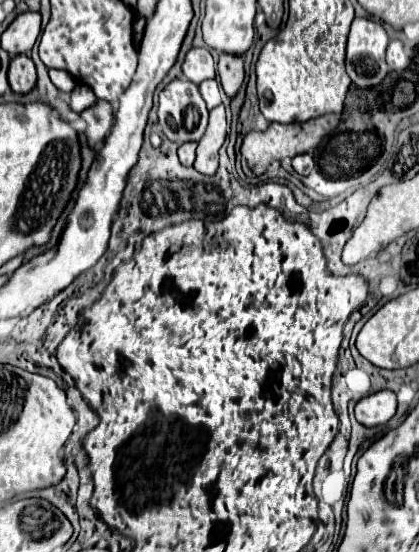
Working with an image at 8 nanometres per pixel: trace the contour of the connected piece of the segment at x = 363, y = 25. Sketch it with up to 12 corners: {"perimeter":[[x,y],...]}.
{"perimeter":[[366,17],[352,21],[346,71],[354,85],[386,77],[388,35]]}

